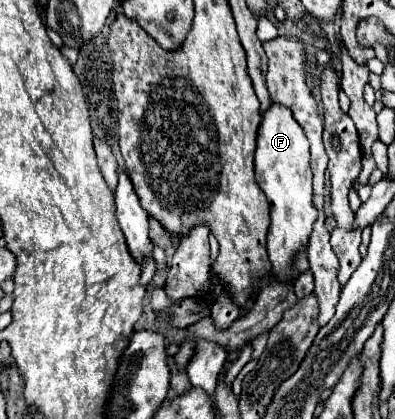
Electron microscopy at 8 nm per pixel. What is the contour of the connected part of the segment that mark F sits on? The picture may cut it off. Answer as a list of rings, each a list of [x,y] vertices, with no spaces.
[[[271,102],[267,112],[261,116],[257,130],[255,148],[255,180],[263,194],[267,196],[271,208],[271,226],[267,234],[266,249],[273,258],[275,278],[287,278],[293,272],[293,258],[301,246],[307,246],[309,232],[313,230],[313,220],[317,210],[313,208],[313,184],[309,166],[309,142],[301,126],[293,118],[291,110]]]

